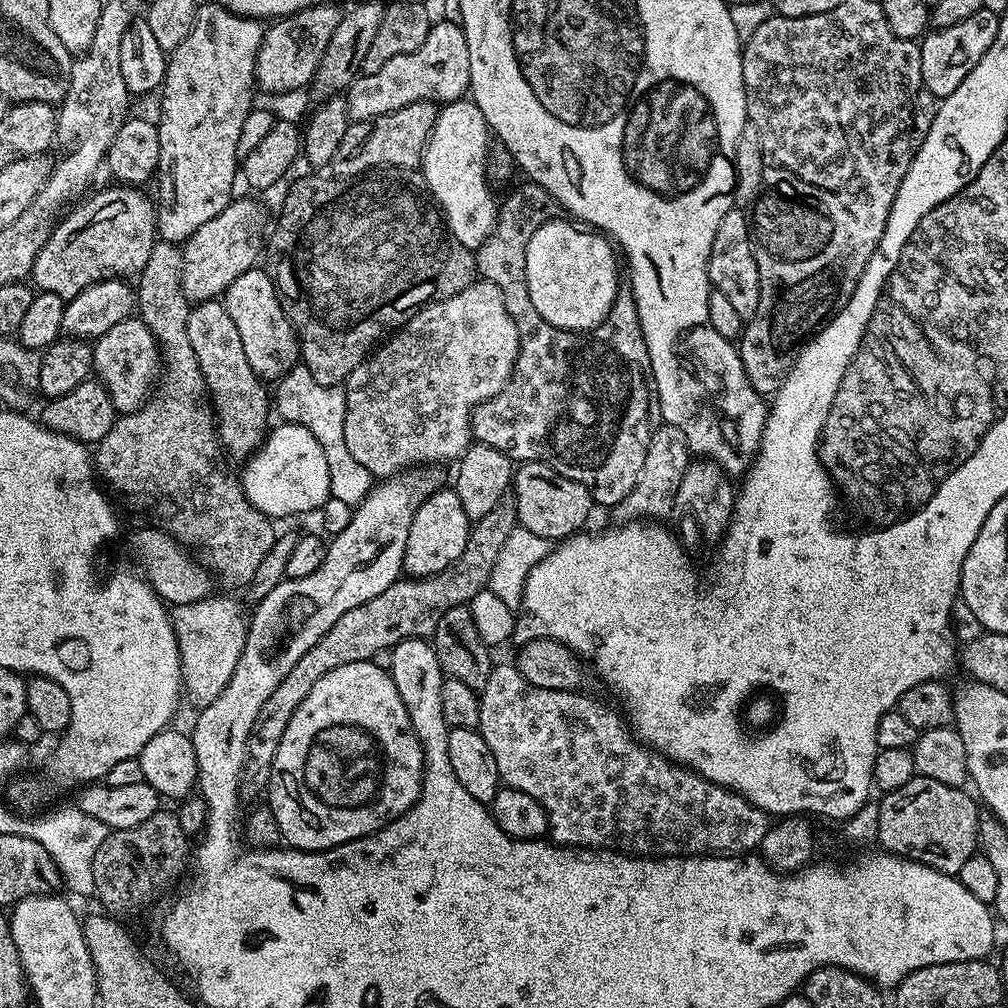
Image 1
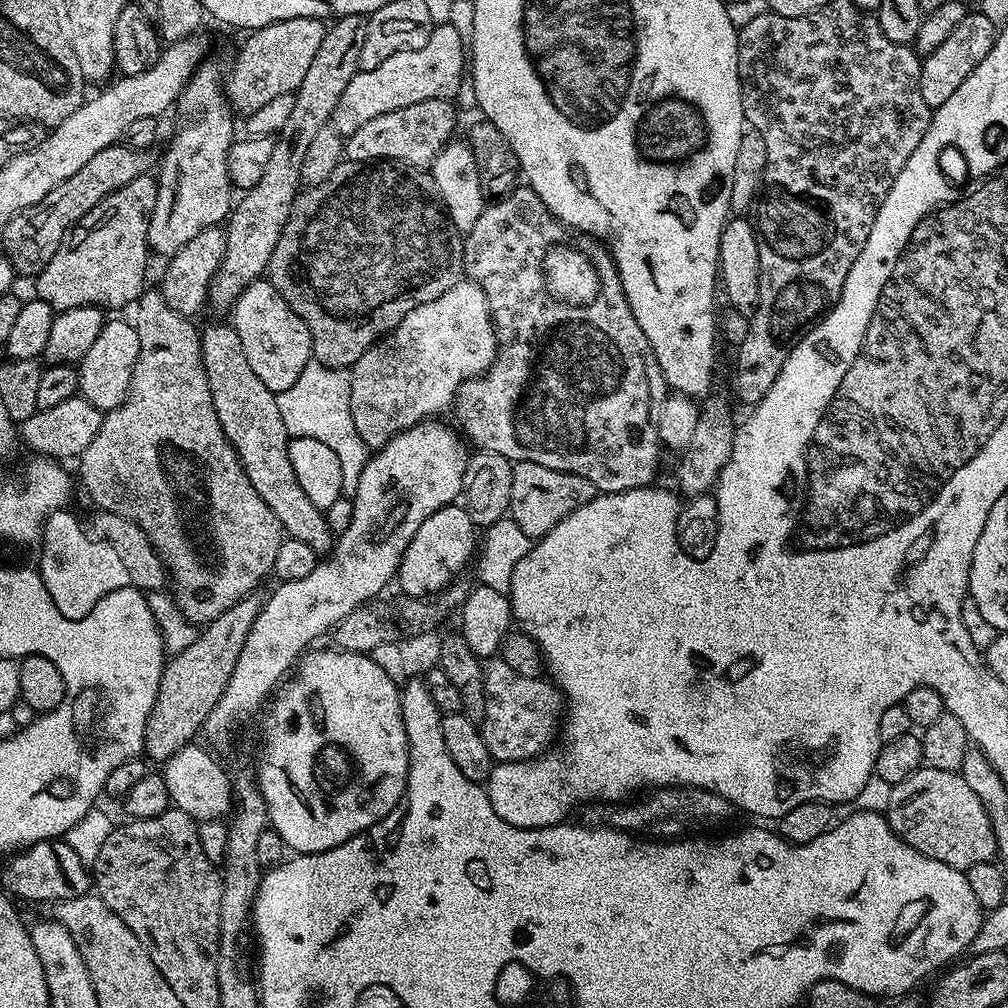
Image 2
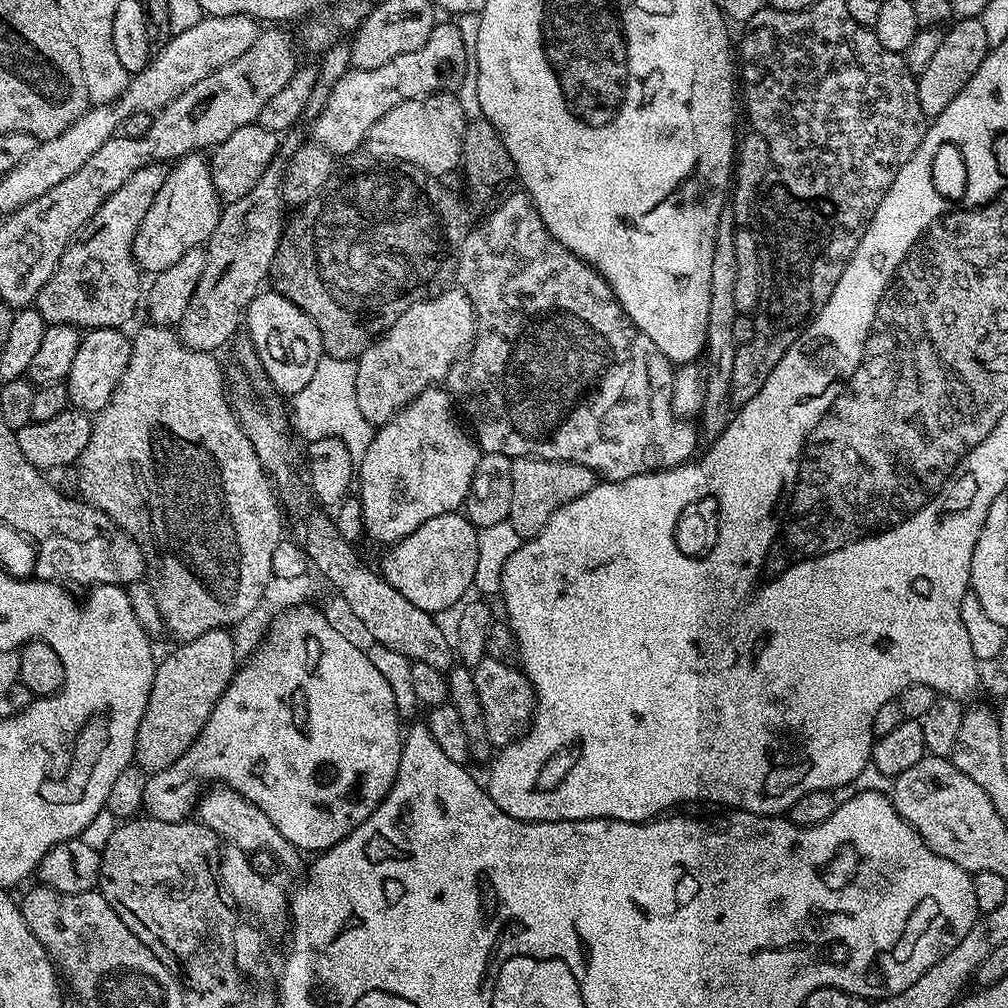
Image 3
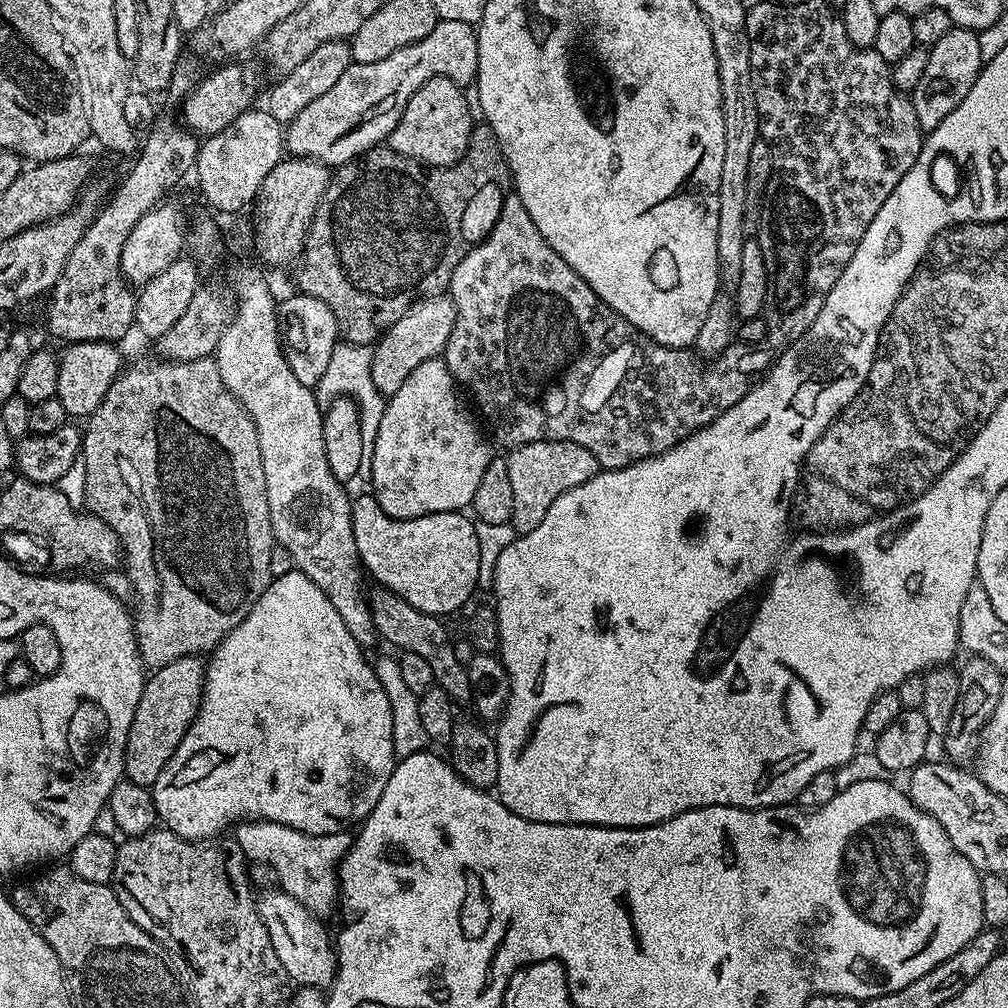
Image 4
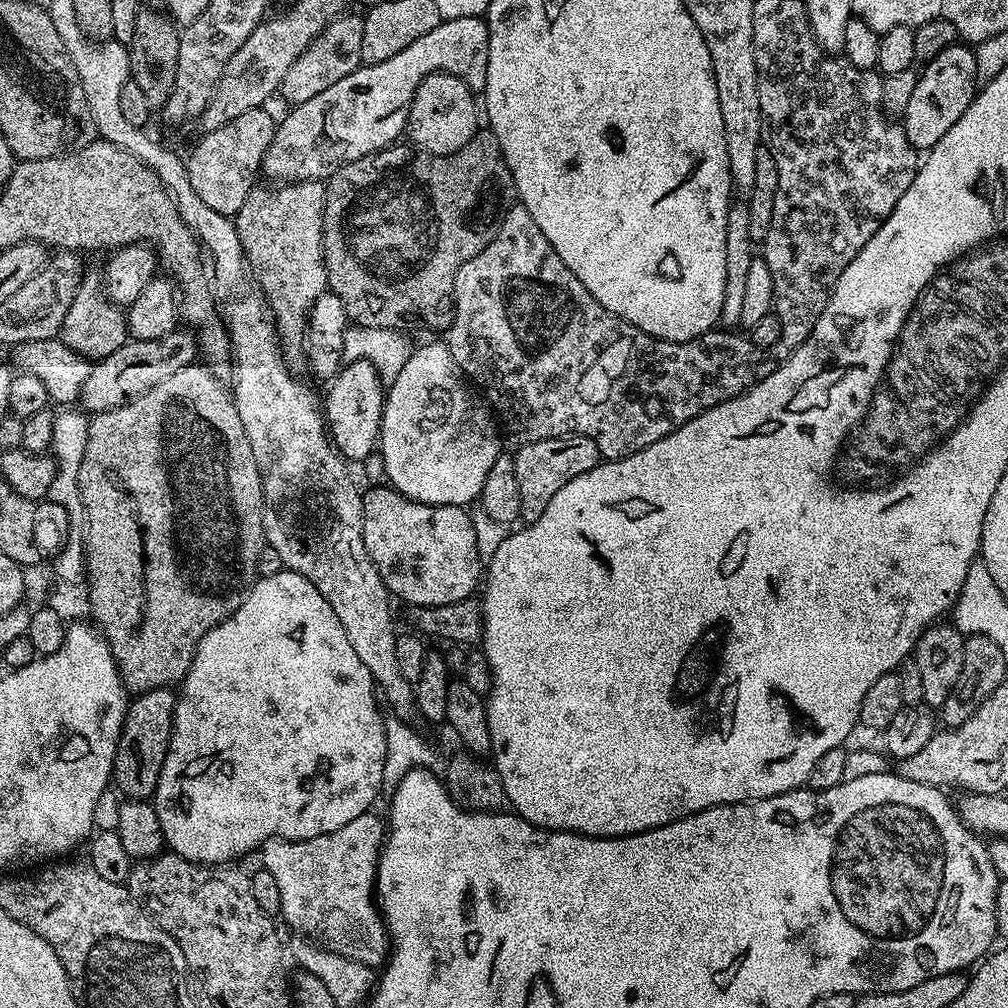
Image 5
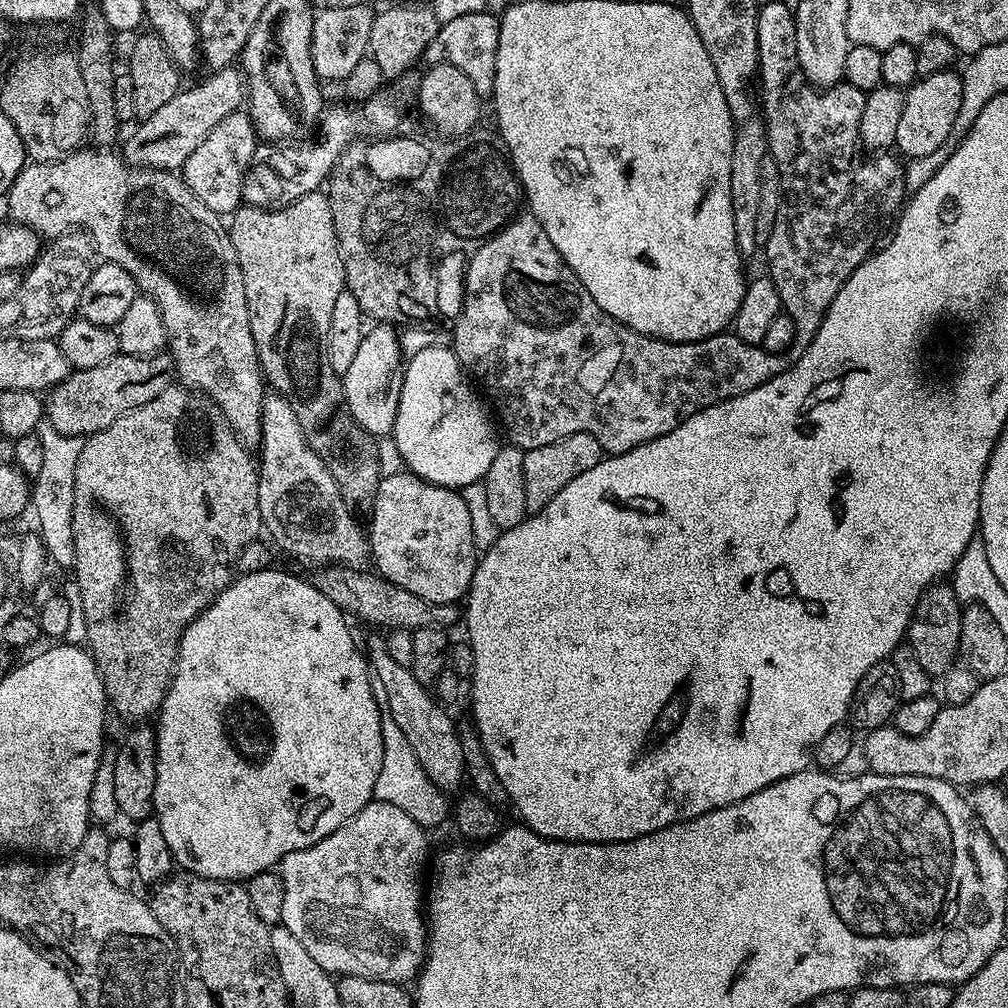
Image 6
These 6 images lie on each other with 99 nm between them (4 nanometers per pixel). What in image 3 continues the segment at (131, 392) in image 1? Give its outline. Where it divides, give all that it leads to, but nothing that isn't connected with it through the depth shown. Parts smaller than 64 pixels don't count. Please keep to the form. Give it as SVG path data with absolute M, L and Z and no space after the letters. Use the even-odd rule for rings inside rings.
M93 328L83 333L66 381L68 402L73 409L95 414L110 402L132 353L131 339L124 334L119 328Z

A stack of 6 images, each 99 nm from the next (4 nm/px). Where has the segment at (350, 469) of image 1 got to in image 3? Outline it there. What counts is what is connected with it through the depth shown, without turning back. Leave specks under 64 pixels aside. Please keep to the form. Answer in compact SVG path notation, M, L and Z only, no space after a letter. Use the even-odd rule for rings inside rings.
M323 355L318 362L318 370L314 370L314 378L302 386L296 396L291 397L292 424L296 432L307 442L315 442L322 438L340 440L346 450L350 450L350 458L358 462L370 450L370 442L374 435L374 426L362 418L362 410L358 410L356 397L356 360L343 360L330 355Z

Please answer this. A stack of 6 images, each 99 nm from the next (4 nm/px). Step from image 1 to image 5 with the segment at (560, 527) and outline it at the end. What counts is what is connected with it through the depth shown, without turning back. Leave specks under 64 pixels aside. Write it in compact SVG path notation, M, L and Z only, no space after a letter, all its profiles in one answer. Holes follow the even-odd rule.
M559 436L546 438L542 442L521 444L512 456L514 474L518 478L518 499L520 520L524 524L533 524L542 518L546 506L550 506L550 498L566 486L566 482L578 478L578 474L586 474L601 463L602 457L598 446L585 436Z

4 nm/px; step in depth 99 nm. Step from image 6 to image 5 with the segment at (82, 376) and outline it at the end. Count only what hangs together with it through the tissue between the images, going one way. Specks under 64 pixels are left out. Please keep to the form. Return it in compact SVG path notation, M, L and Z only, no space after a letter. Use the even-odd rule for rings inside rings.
M177 330L149 340L129 339L127 344L114 350L114 354L92 364L90 378L86 378L80 391L79 407L88 414L114 410L135 396L141 396L150 390L150 386L158 386L158 382L178 374L178 370L197 363L197 360L198 341L188 330Z

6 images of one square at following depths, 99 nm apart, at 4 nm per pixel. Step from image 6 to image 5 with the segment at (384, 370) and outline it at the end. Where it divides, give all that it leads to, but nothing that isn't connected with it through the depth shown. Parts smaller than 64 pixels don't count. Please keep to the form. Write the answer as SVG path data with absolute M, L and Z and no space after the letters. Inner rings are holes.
M353 360L345 363L343 367L341 367L340 373L332 379L329 388L332 389L329 390L328 397L326 397L325 400L322 400L322 415L326 421L327 431L330 433L330 439L337 453L339 453L345 461L353 462L352 460L356 460L356 462L362 462L371 452L377 451L378 448L378 441L380 438L380 419L384 413L384 398L386 395L385 385L382 383L379 374L376 373L376 367L374 367L369 360Z

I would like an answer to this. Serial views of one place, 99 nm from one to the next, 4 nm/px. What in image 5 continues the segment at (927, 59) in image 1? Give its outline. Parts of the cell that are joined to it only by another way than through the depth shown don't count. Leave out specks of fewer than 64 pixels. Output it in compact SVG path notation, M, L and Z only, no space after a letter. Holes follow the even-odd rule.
M957 42L942 50L938 58L927 61L918 75L918 86L902 117L906 138L918 150L927 150L942 142L946 130L966 114L973 96L978 91L976 78L976 53L967 43ZM924 68L924 72L923 72Z

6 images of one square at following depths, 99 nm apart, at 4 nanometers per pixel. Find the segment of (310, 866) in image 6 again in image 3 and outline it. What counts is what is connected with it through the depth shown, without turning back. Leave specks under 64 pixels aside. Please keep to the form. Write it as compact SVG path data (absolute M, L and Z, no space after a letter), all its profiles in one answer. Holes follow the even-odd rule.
M227 786L209 787L199 797L198 812L199 808L199 823L214 830L221 841L238 846L243 852L249 854L258 850L270 850L283 867L285 864L286 867L292 868L299 862L301 853L295 845L282 836L274 826L274 822L270 822L270 818L266 818L266 814L262 814L262 810L258 810L258 806L254 806L254 802L239 796L233 788Z

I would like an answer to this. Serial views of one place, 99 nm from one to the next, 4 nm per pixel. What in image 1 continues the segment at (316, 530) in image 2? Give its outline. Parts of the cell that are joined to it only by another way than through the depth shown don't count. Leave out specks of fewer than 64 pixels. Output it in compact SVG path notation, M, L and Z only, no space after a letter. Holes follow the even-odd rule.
M219 299L201 300L189 307L186 334L190 338L194 358L198 358L198 366L204 375L204 387L210 396L212 392L211 407L218 425L221 449L231 459L233 456L239 462L247 461L263 444L270 428L269 389L268 392L264 389L265 381L250 366L246 350L242 350L242 337L238 334L238 326L234 326L234 318L230 318L226 306Z

